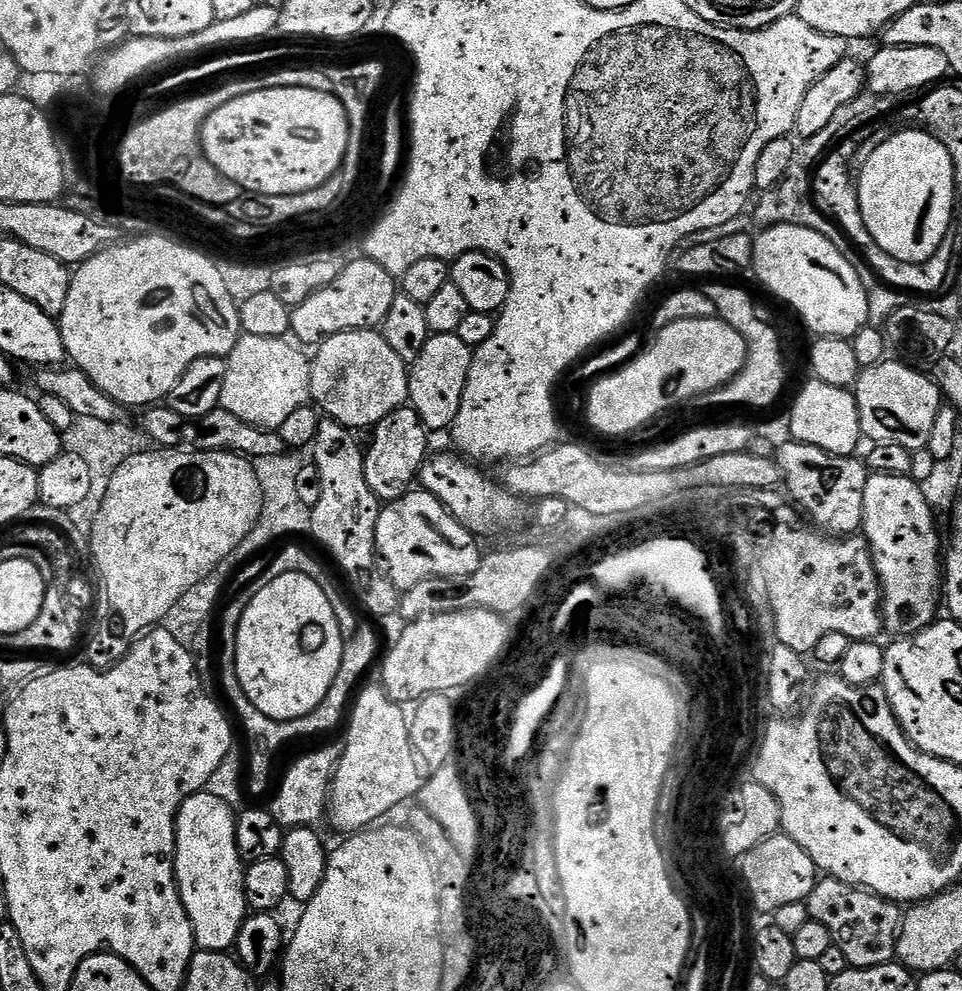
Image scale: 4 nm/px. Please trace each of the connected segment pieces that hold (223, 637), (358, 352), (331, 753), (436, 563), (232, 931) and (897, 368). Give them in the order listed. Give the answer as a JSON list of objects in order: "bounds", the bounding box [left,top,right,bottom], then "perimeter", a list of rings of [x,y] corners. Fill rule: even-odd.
[{"bounds":[216,548,380,796],"perimeter":[[[284,548],[228,605],[223,605],[224,629],[220,632],[220,645],[216,648],[216,660],[220,663],[220,676],[218,672],[218,684],[224,687],[224,696],[232,703],[232,708],[236,711],[236,716],[240,719],[240,724],[244,727],[244,732],[248,735],[248,764],[246,763],[246,784],[256,796],[264,792],[264,783],[268,780],[268,775],[272,772],[272,759],[283,750],[287,744],[292,744],[295,740],[308,740],[311,736],[324,736],[327,732],[332,732],[336,727],[343,725],[346,720],[346,713],[354,700],[354,693],[361,687],[364,675],[368,672],[368,667],[376,660],[376,651],[380,648],[380,640],[372,632],[356,632],[347,637],[344,641],[344,653],[342,654],[342,666],[338,666],[338,678],[334,678],[334,686],[330,686],[330,694],[326,694],[324,701],[310,714],[302,718],[293,720],[271,720],[242,690],[242,686],[236,677],[236,627],[254,594],[262,590],[272,581],[273,576],[279,576],[281,572],[305,572],[310,578],[314,578],[322,586],[322,590],[328,596],[335,597],[336,584],[303,552],[300,548]]]},{"bounds":[310,331,409,430],"perimeter":[[[379,331],[334,334],[324,339],[315,352],[316,357],[313,355],[310,360],[310,400],[327,419],[336,420],[349,430],[371,430],[386,414],[394,414],[394,410],[409,403],[409,365],[390,350],[390,342]]]},{"bounds":[270,743,344,828],"perimeter":[[[343,743],[324,744],[305,756],[300,756],[284,772],[276,793],[272,796],[270,811],[274,822],[278,822],[281,828],[310,828],[319,825],[319,820],[325,819],[328,812],[328,801],[332,786],[332,776],[336,772],[338,762],[344,753]]]},{"bounds":[376,490,482,590],"perimeter":[[[413,490],[402,498],[385,503],[380,510],[378,526],[376,527],[376,555],[383,571],[392,585],[401,590],[416,588],[427,580],[456,580],[467,578],[478,570],[482,559],[482,551],[478,545],[477,537],[468,532],[446,510],[446,506],[434,494],[423,490]]]},{"bounds":[176,790,250,952],"perimeter":[[[207,790],[195,792],[176,815],[176,888],[192,923],[197,949],[201,952],[228,952],[235,949],[236,939],[250,915],[244,889],[244,860],[238,854],[234,808]]]},{"bounds":[854,362,942,453],"perimeter":[[[885,362],[863,369],[856,379],[854,395],[860,415],[860,431],[867,439],[869,436],[869,441],[902,446],[914,453],[927,449],[934,418],[938,418],[938,410],[942,407],[942,397],[935,379],[928,377],[927,380],[922,373],[907,368],[912,366],[904,364]]]}]

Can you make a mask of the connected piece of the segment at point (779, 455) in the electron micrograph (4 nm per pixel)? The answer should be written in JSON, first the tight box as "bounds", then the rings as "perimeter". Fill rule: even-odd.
{"bounds":[774,443,870,538],"perimeter":[[[787,443],[774,453],[783,476],[783,487],[788,487],[787,499],[803,509],[821,533],[836,538],[848,538],[859,533],[864,523],[864,495],[870,475],[865,461],[856,460],[855,455],[835,456],[818,446]]]}

